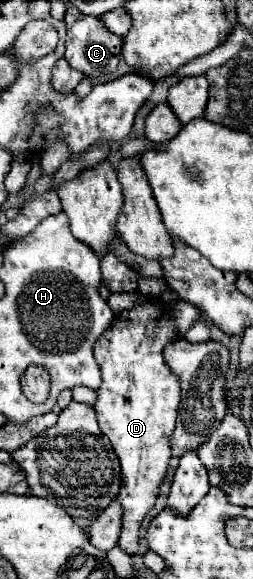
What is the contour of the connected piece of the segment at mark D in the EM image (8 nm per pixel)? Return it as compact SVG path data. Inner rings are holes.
M151 300L149 308L137 306L133 310L119 312L113 318L113 324L95 342L95 360L97 360L97 364L101 368L101 376L103 376L103 384L97 390L99 398L95 402L95 410L97 410L101 432L111 440L111 446L121 462L121 490L117 494L117 500L123 506L123 530L121 530L119 546L127 554L137 552L139 524L145 518L145 514L149 512L149 508L155 504L159 484L163 482L163 476L169 470L169 458L171 458L169 438L175 430L177 408L181 402L181 380L169 372L169 368L165 366L163 356L161 356L161 348L165 348L165 344L169 340L175 340L177 332L173 328L169 310L159 308L159 306L161 304Z

